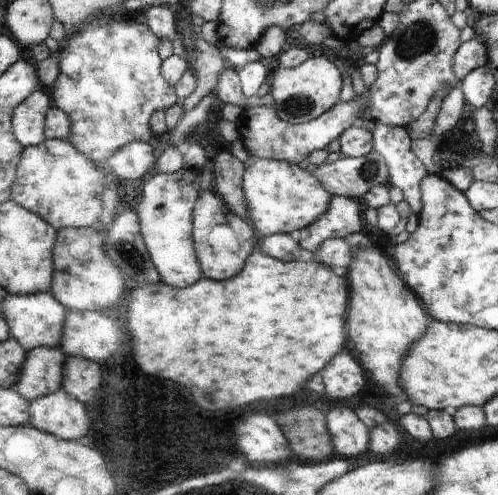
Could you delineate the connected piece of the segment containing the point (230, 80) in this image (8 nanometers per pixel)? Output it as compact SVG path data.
M231 68L222 74L222 80L220 80L216 95L224 104L232 104L241 109L274 105L274 99L271 94L267 94L262 98L258 96L250 96L248 98L242 91L240 72Z

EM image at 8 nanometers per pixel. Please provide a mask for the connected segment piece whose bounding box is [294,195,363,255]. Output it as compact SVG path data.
M333 195L329 210L309 227L298 230L294 237L309 255L330 238L345 239L348 235L362 230L360 202L352 198Z

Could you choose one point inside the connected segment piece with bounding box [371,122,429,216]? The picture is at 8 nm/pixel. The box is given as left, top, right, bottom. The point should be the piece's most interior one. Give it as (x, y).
(406, 172)

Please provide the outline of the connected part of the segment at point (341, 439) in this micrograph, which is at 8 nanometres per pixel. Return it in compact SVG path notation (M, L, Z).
M346 406L331 408L326 412L326 424L334 440L334 450L339 457L358 458L368 450L368 428Z

